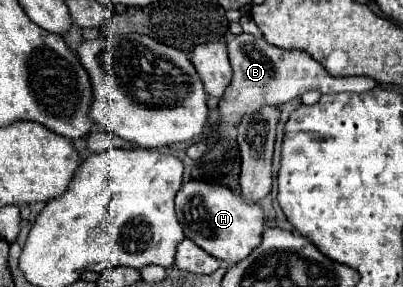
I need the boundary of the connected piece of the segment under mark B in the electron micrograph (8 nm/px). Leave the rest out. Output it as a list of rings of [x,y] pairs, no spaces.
[[[241,33],[229,41],[229,59],[233,67],[233,81],[227,87],[219,103],[219,119],[211,127],[221,135],[229,127],[239,125],[243,115],[259,111],[263,105],[283,105],[295,97],[301,97],[307,91],[321,93],[341,93],[341,91],[371,91],[377,87],[377,81],[369,77],[333,77],[317,63],[311,55],[303,51],[285,51],[275,45],[269,45],[265,39]]]

